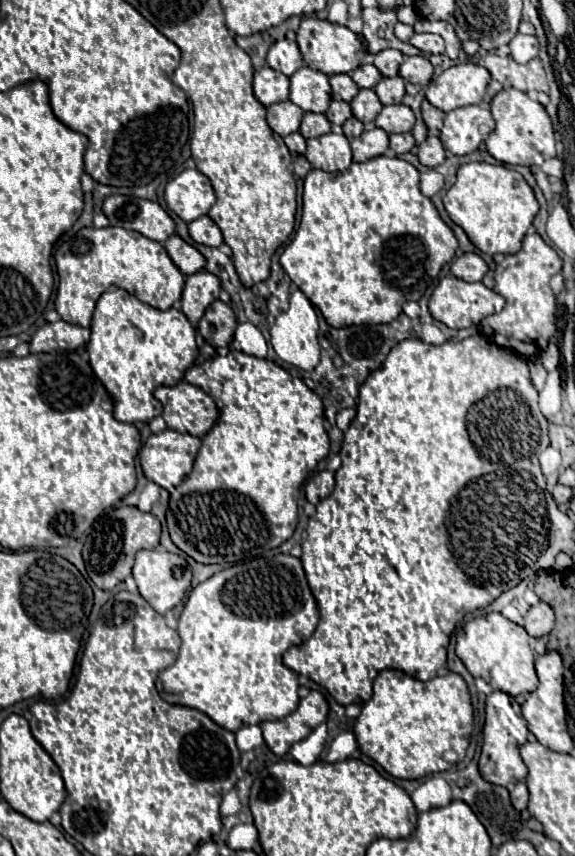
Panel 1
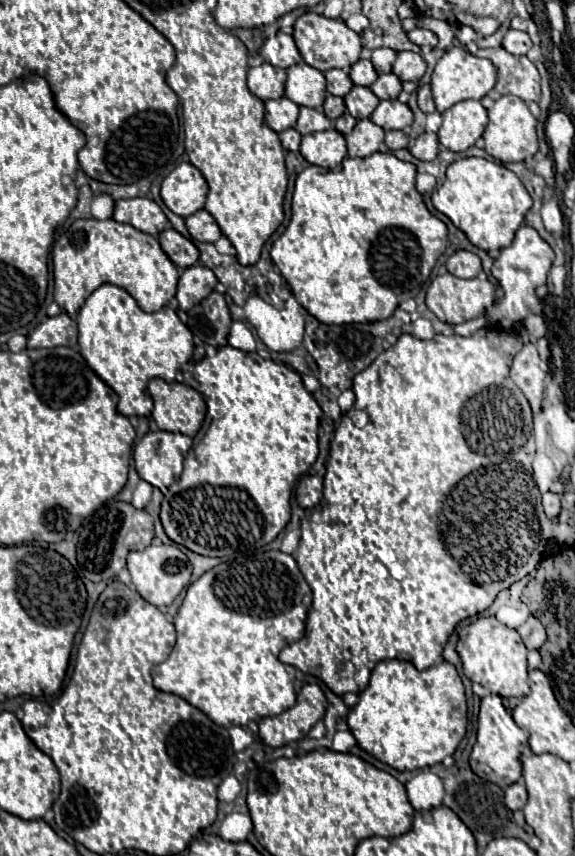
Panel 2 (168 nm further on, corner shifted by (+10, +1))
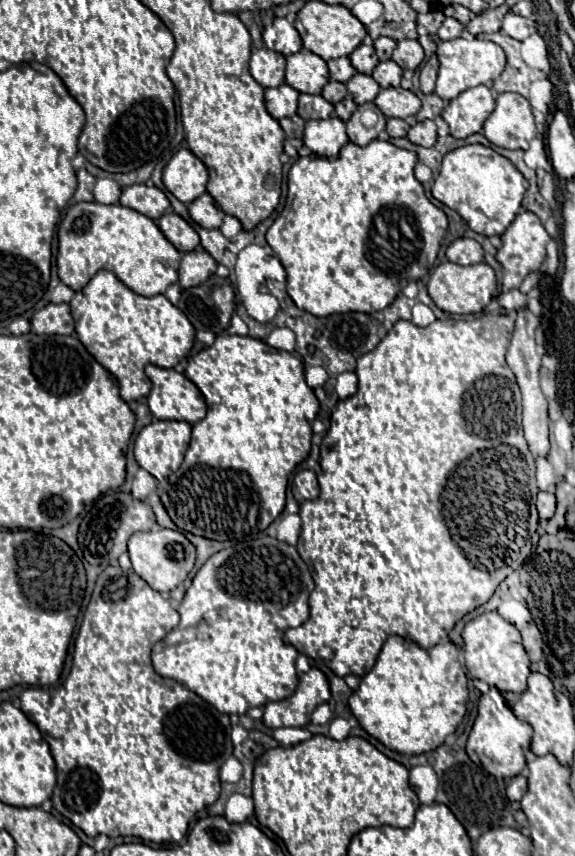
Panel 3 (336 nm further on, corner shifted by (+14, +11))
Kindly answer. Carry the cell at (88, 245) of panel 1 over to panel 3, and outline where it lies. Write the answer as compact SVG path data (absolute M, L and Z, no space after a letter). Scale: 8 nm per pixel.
M78 202L74 204L64 220L58 226L58 276L60 280L70 286L72 290L80 290L88 284L88 280L102 268L116 274L130 290L142 296L156 296L164 294L166 288L174 282L178 282L178 264L180 264L180 252L166 240L166 236L160 232L154 220L148 216L120 206L120 204L96 204L96 202Z

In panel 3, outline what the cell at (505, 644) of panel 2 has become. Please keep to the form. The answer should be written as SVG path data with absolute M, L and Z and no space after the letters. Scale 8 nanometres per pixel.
M484 612L482 616L470 620L462 632L464 638L464 664L469 678L486 682L489 688L500 690L502 696L506 692L522 694L526 690L526 680L530 676L530 660L522 646L522 636L506 622L498 612Z

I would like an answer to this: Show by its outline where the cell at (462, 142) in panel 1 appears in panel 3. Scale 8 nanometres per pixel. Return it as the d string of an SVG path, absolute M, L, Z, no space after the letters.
M476 86L464 90L460 96L450 100L448 108L442 112L442 118L450 126L454 138L466 138L482 130L482 124L496 108L496 100L488 86Z

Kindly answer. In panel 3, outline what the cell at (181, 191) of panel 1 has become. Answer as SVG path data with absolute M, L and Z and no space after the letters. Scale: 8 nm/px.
M180 148L166 164L162 174L164 186L184 204L190 204L206 192L208 168L188 148Z

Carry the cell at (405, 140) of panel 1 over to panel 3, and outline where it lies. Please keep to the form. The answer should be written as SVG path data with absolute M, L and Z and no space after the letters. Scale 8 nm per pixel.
M388 118L388 124L386 124L386 132L392 136L392 138L400 138L400 136L406 136L408 132L408 122L402 120L402 118Z

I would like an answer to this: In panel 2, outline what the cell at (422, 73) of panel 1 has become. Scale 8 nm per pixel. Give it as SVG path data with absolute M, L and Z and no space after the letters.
M400 52L398 58L396 58L396 62L392 64L392 72L400 80L418 82L424 76L424 72L426 72L426 62L416 52Z

